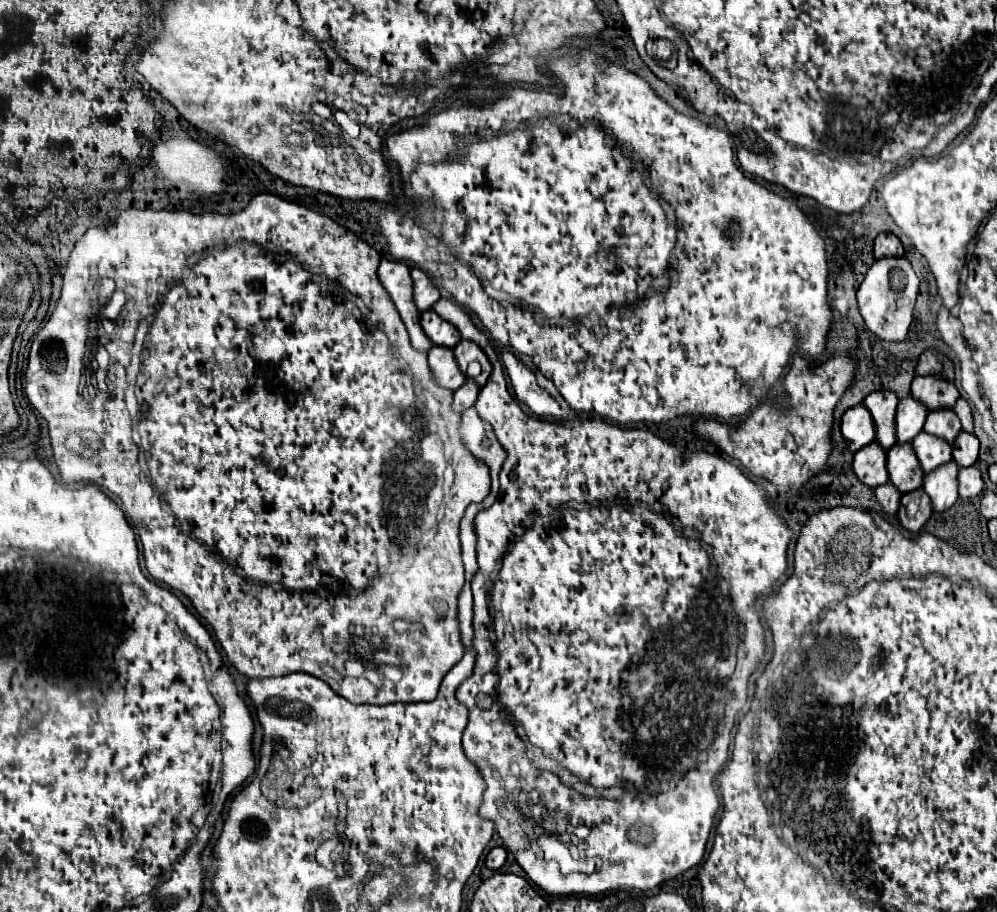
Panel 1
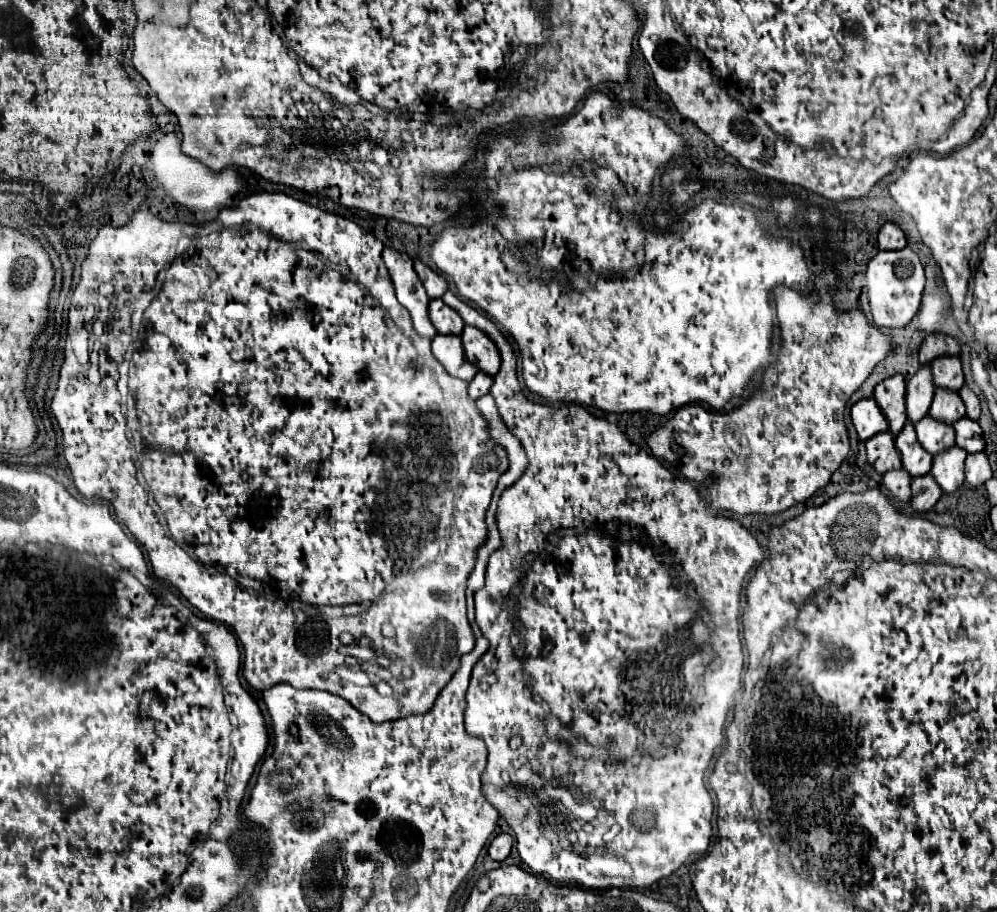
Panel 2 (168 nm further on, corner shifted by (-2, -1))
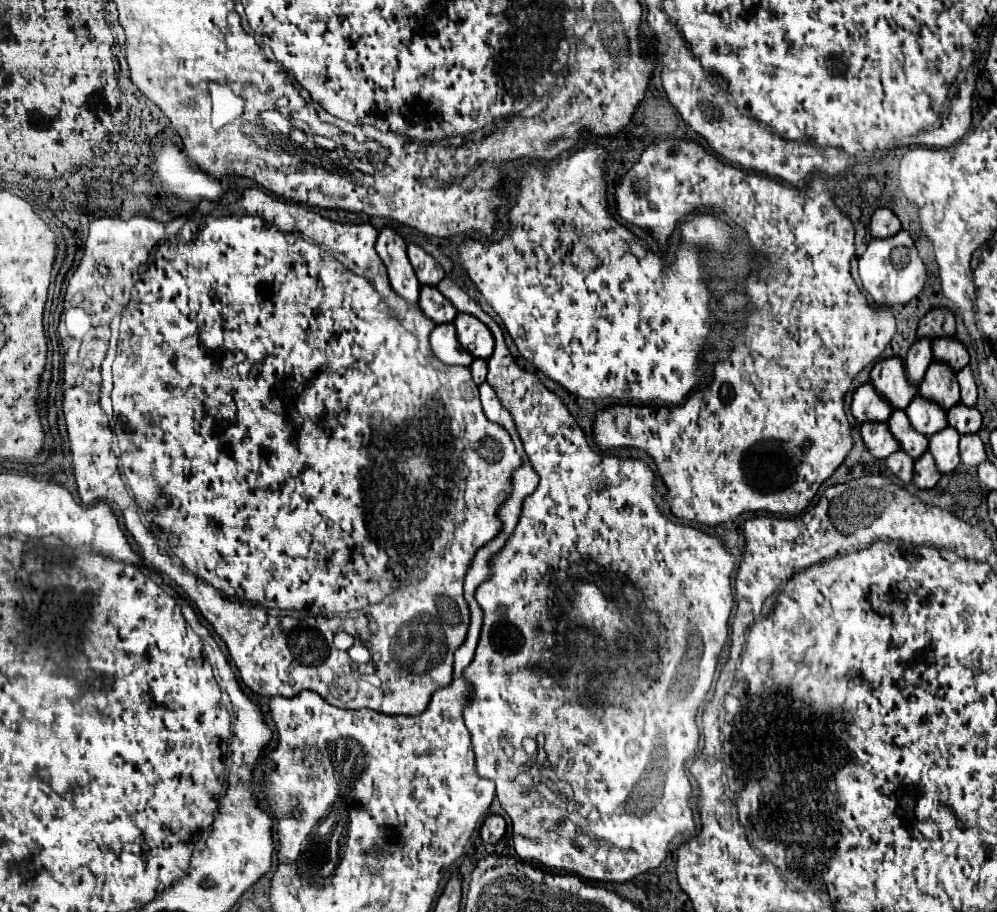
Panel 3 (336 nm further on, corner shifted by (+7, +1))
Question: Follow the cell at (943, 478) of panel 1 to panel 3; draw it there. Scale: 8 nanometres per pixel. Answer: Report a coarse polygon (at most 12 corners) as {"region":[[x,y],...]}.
{"region":[[956,428],[932,434],[928,452],[942,474],[960,464]]}

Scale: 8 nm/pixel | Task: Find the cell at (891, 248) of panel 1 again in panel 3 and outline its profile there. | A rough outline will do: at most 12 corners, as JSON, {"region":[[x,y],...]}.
{"region":[[890,208],[872,214],[874,238],[888,238],[900,230],[900,220]]}

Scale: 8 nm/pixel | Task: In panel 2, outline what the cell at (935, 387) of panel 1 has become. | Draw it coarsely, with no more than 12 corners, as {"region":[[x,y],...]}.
{"region":[[959,358],[931,362],[933,386],[959,392],[963,368]]}

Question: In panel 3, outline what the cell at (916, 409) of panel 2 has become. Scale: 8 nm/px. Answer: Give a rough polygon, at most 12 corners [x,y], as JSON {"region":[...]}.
{"region":[[918,338],[906,356],[906,370],[920,384],[930,366],[932,340]]}

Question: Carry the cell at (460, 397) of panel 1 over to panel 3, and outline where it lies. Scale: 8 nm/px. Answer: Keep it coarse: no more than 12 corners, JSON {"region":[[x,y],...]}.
{"region":[[474,358],[470,364],[478,386],[486,382],[488,366],[484,360]]}

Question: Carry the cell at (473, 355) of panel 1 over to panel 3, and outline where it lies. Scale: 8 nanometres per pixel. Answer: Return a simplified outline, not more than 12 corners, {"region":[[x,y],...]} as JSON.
{"region":[[470,314],[454,320],[458,340],[474,358],[488,360],[494,336]]}

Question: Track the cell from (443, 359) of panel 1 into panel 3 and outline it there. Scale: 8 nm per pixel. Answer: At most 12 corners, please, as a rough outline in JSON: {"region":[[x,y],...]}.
{"region":[[454,324],[430,334],[432,352],[444,364],[470,366],[474,356],[460,348]]}

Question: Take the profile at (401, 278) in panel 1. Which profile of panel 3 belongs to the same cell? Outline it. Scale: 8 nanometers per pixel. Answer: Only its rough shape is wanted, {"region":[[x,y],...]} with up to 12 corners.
{"region":[[384,228],[376,252],[392,288],[418,302],[420,282],[400,234]]}

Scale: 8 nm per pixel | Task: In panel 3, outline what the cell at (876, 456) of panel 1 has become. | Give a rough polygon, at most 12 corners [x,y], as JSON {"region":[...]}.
{"region":[[864,422],[862,440],[876,458],[900,450],[888,422]]}

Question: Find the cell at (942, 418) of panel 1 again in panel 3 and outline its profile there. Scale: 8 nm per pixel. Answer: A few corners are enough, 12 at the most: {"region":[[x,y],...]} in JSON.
{"region":[[936,360],[918,392],[944,410],[960,402],[954,370]]}

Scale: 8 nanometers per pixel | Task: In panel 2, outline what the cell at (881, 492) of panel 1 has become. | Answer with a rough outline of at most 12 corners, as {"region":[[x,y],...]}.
{"region":[[891,470],[883,484],[899,504],[911,498],[911,480],[905,470]]}

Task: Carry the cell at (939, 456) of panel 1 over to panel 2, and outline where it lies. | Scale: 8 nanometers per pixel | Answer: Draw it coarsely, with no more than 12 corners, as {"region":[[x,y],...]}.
{"region":[[927,416],[915,426],[933,456],[955,444],[953,430]]}

